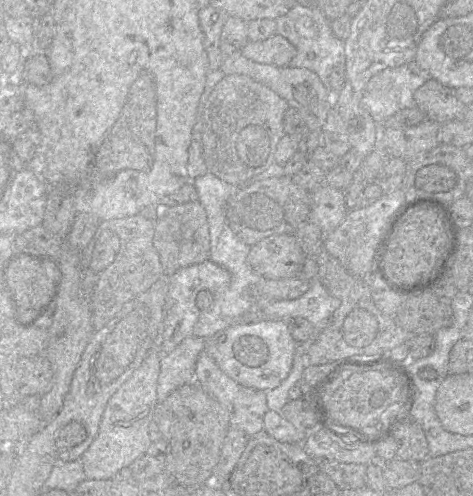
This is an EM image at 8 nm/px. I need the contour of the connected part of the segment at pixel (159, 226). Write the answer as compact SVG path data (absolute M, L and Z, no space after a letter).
M199 201L165 208L155 222L154 247L159 255L163 276L169 277L181 268L199 264L210 254L207 214Z

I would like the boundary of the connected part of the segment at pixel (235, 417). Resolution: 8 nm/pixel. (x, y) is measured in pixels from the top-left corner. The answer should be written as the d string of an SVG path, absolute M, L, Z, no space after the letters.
M205 350L197 359L194 382L225 407L230 417L231 427L242 430L248 437L263 431L264 416L268 411L266 392L246 387L233 380L220 369Z

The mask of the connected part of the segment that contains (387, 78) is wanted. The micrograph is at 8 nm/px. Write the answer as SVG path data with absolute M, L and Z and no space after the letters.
M407 65L385 68L369 80L362 97L363 107L381 125L397 111L415 107L414 92L425 81Z

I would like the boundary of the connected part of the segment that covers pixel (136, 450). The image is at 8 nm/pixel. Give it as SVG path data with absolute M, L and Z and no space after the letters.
M152 348L142 364L110 398L98 435L80 459L88 480L111 480L117 472L130 467L137 459L146 455L152 444L149 425L154 420L158 404L157 385L161 357L159 348Z

